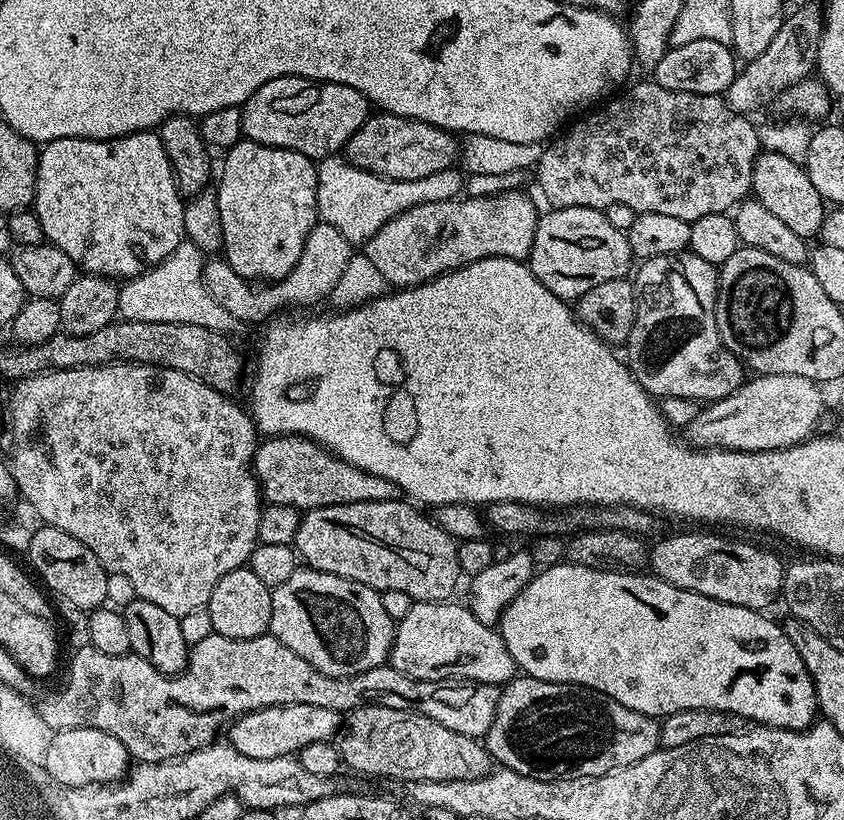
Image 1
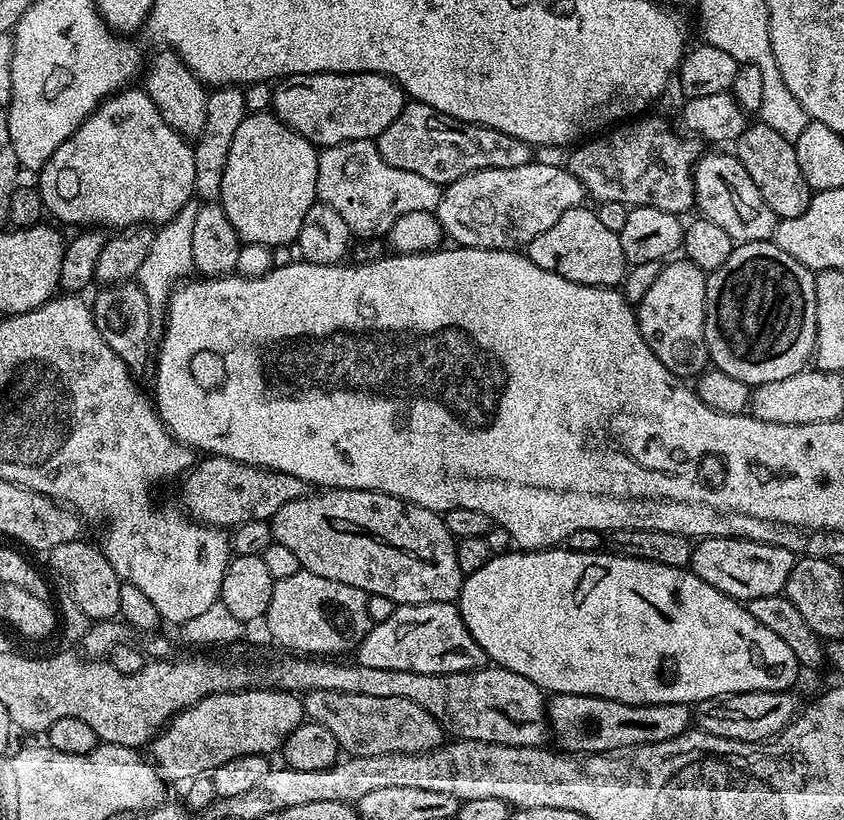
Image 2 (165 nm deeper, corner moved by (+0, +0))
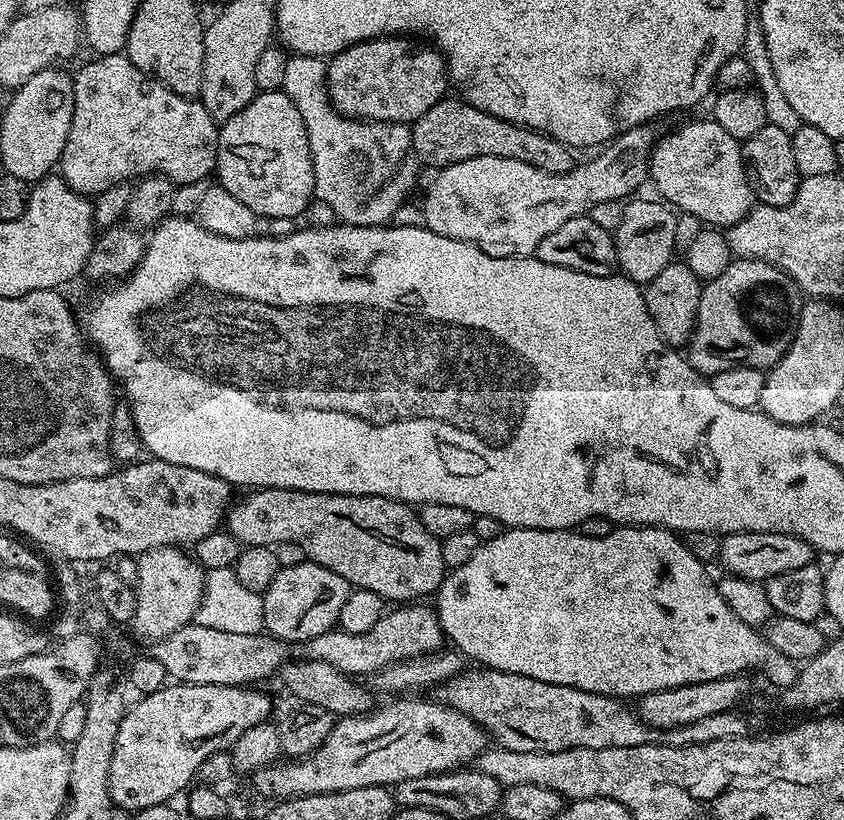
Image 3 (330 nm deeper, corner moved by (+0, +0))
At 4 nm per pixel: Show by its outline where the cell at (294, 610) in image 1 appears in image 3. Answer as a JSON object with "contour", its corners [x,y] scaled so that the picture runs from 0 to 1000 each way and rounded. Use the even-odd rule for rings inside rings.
{"contour":[[[361,685],[353,690],[333,693],[332,699],[320,710],[310,724],[313,729],[313,771],[332,780],[354,783],[377,778],[377,773],[395,770],[400,762],[400,749],[410,734],[415,715],[410,705],[377,690]]]}

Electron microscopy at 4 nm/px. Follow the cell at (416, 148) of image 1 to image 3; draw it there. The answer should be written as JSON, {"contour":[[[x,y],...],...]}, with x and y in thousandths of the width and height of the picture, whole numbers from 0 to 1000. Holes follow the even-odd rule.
{"contour":[[[549,120],[520,122],[487,152],[487,157],[488,182],[493,185],[494,196],[499,201],[508,200],[512,207],[527,205],[538,198],[552,198],[552,193],[577,190],[609,193],[652,212],[671,212],[680,202],[680,185],[673,177],[648,166],[646,161],[634,161],[620,151],[576,139]]]}

